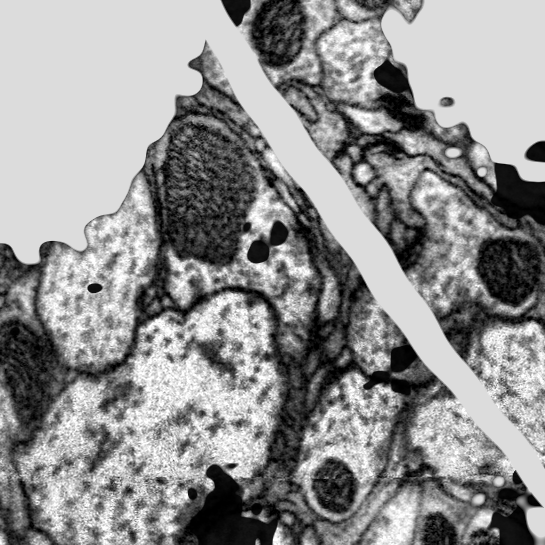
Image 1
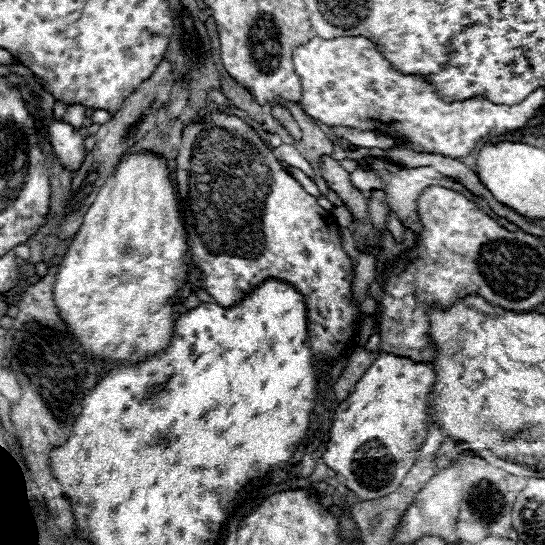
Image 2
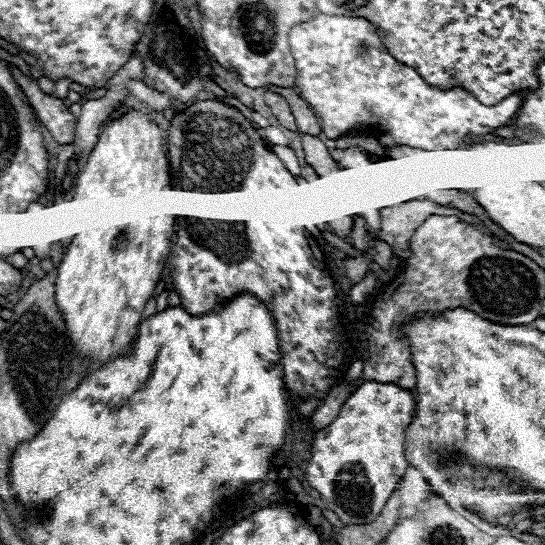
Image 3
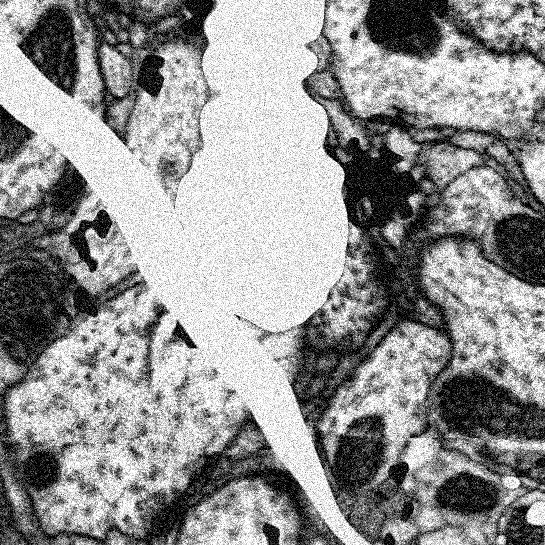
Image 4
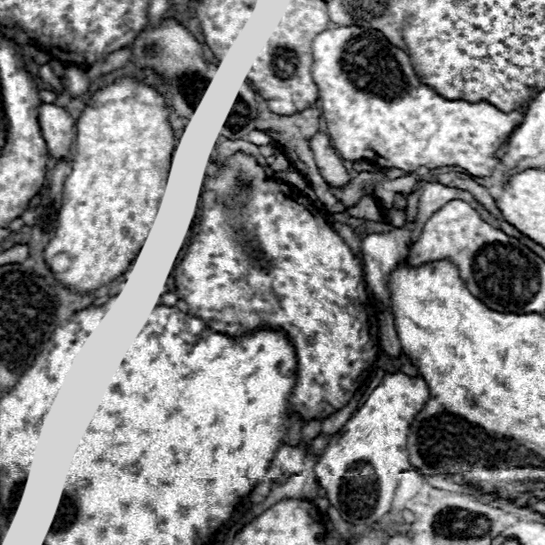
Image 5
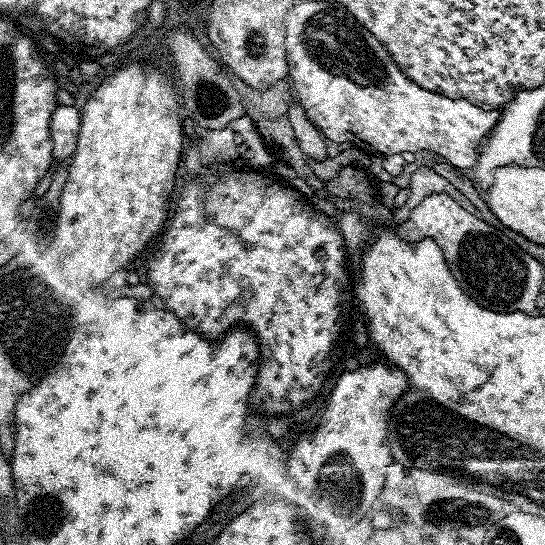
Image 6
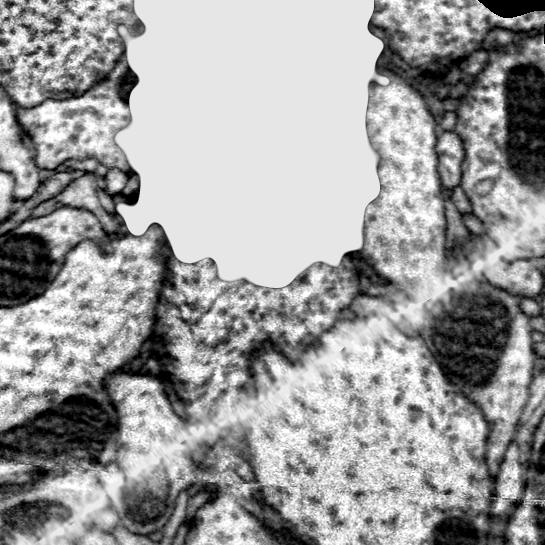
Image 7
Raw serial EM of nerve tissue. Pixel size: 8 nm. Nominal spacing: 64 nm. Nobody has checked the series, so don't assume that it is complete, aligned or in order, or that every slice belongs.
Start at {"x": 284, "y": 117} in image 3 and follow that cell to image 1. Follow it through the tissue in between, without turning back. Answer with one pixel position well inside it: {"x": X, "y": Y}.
{"x": 296, "y": 99}

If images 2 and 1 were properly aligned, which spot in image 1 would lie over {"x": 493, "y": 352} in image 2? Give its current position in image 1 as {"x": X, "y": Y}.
{"x": 488, "y": 358}

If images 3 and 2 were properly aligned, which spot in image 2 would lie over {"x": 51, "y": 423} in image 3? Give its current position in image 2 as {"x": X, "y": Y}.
{"x": 79, "y": 415}

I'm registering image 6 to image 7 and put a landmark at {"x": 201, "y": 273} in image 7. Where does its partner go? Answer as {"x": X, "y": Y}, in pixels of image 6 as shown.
{"x": 312, "y": 256}

